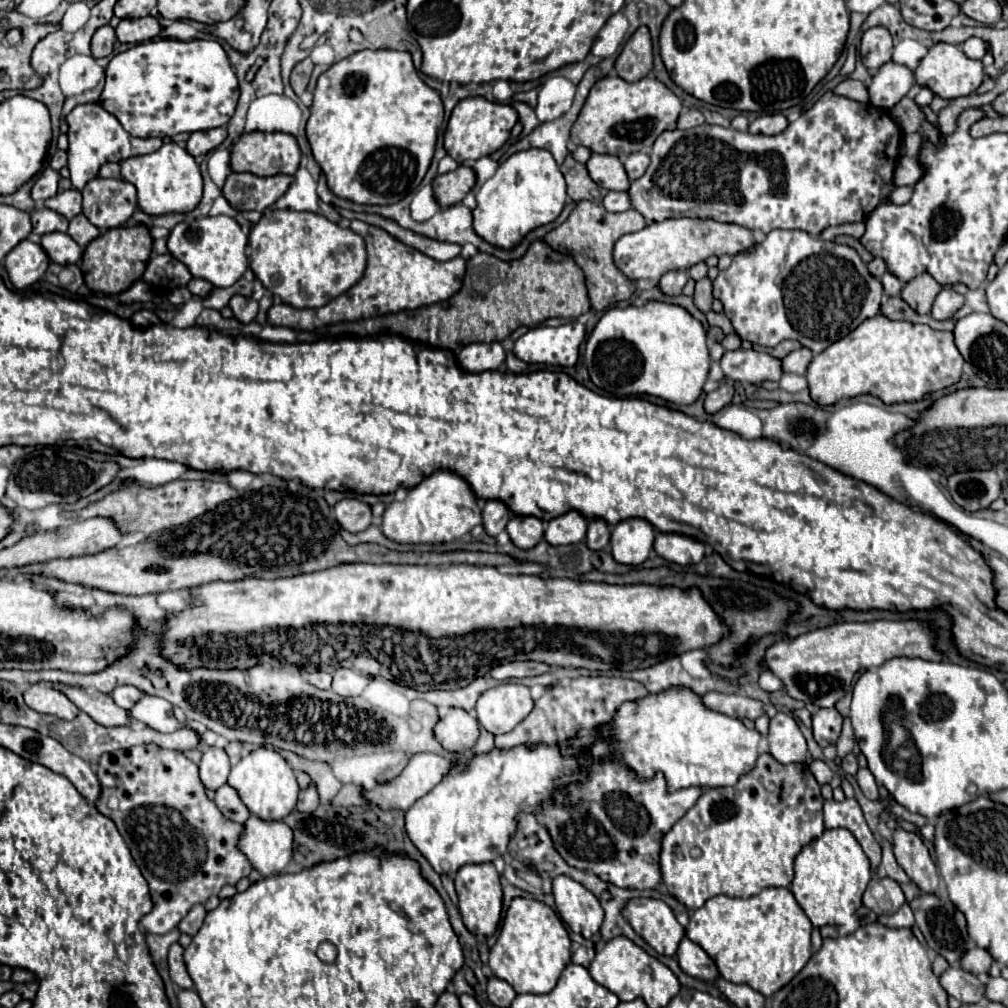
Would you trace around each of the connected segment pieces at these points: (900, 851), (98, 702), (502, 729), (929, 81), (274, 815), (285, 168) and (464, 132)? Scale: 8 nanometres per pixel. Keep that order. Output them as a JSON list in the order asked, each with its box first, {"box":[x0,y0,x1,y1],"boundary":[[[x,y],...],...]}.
[{"box":[894,828,940,896],"boundary":[[[898,828],[894,832],[894,854],[898,864],[910,876],[910,880],[920,888],[920,892],[938,896],[940,876],[934,860],[930,858],[928,848],[924,846],[918,834]]]},{"box":[56,684,130,726],"boundary":[[[56,684],[58,690],[62,690],[82,712],[86,712],[92,720],[96,720],[102,726],[130,726],[130,712],[124,708],[118,708],[108,694],[94,692],[84,694],[74,688],[66,688],[62,684]]]},{"box":[476,684,534,734],"boundary":[[[500,684],[486,690],[476,704],[478,722],[490,734],[506,734],[514,730],[534,706],[530,690],[522,684]]]},{"box":[914,44,984,100],"boundary":[[[936,44],[936,46],[928,48],[928,54],[920,60],[918,68],[914,70],[914,78],[916,78],[918,86],[930,88],[936,96],[946,98],[946,100],[954,100],[954,98],[960,98],[960,96],[974,94],[976,88],[982,84],[984,70],[982,70],[980,60],[966,58],[964,52],[958,46]]]},{"box":[228,748,300,822],"boundary":[[[258,748],[254,752],[250,752],[248,756],[244,756],[232,768],[232,772],[228,776],[228,784],[238,792],[238,796],[242,796],[242,802],[246,804],[250,814],[254,814],[266,822],[282,820],[282,816],[286,816],[286,812],[292,812],[296,808],[296,800],[298,800],[298,792],[300,792],[294,772],[288,766],[288,762],[270,748]]]},{"box":[230,132,300,176],"boundary":[[[250,132],[250,134],[242,134],[234,146],[232,146],[232,154],[230,154],[230,168],[234,172],[250,172],[254,176],[276,176],[276,174],[288,174],[294,176],[300,164],[300,148],[294,136],[290,134],[282,134],[282,132]]]},{"box":[444,96,518,164],"boundary":[[[482,96],[464,98],[456,104],[448,120],[448,128],[444,132],[444,148],[448,156],[452,156],[458,164],[472,164],[474,160],[482,156],[490,156],[498,148],[502,148],[504,142],[510,138],[510,130],[516,124],[516,120],[518,120],[518,114],[510,104],[488,102]]]}]

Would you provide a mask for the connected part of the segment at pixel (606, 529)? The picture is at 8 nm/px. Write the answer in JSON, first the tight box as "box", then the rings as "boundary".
{"box":[586,520,610,552],"boundary":[[[590,520],[588,534],[586,534],[588,548],[600,552],[608,546],[608,542],[610,542],[610,526],[604,520]]]}

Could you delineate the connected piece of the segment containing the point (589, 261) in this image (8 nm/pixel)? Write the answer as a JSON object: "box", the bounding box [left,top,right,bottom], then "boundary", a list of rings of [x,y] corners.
{"box":[544,200,648,310],"boundary":[[[584,200],[584,202],[576,204],[576,208],[572,210],[572,214],[568,216],[568,220],[564,224],[560,224],[558,228],[554,228],[552,232],[548,232],[544,236],[544,242],[562,254],[570,254],[576,260],[576,264],[586,274],[586,286],[588,286],[588,296],[590,296],[592,308],[606,310],[610,306],[616,306],[618,302],[628,300],[636,292],[634,280],[626,278],[614,264],[614,258],[612,258],[614,244],[620,236],[624,236],[628,232],[638,232],[646,224],[648,224],[646,218],[636,210],[626,210],[626,212],[614,214],[614,212],[608,212],[606,208],[602,208],[602,204],[598,204],[598,202]]]}

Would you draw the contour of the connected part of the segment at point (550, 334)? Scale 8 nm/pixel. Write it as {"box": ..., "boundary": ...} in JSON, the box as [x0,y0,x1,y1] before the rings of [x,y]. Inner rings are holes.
{"box":[514,320,586,366],"boundary":[[[578,320],[560,326],[530,328],[514,342],[514,354],[528,364],[574,366],[584,336],[586,328]]]}

